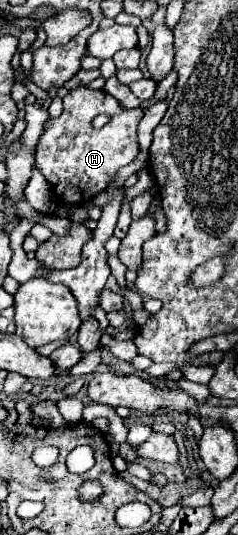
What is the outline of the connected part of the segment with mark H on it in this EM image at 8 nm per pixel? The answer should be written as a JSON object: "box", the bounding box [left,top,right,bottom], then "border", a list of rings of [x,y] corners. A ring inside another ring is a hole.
{"box":[36,87,144,203],"border":[[[78,87],[74,91],[70,91],[64,97],[64,111],[60,117],[50,117],[44,125],[42,137],[38,141],[36,147],[36,163],[38,169],[42,171],[42,175],[48,179],[48,183],[54,187],[56,195],[66,201],[66,203],[84,203],[90,201],[96,193],[104,191],[106,185],[112,181],[112,177],[116,175],[116,171],[128,163],[132,163],[138,155],[138,137],[136,137],[136,127],[140,123],[140,119],[144,117],[144,111],[140,107],[136,109],[126,109],[122,107],[112,95],[108,95],[106,91],[92,91],[88,87]],[[96,115],[110,115],[110,121],[102,127],[102,129],[94,129],[92,121]]]}

